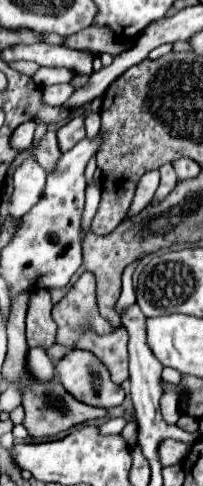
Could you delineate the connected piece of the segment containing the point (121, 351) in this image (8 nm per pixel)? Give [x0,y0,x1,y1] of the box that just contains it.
[77,328,129,386]

